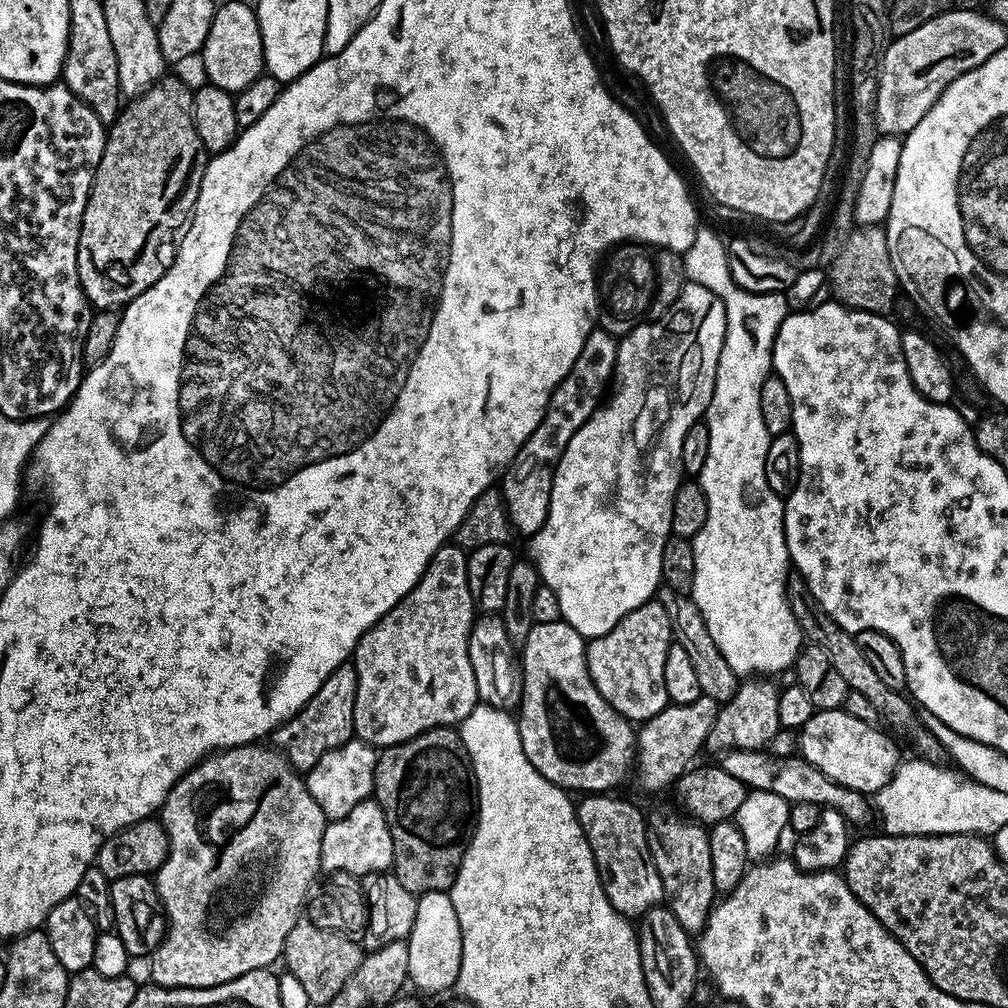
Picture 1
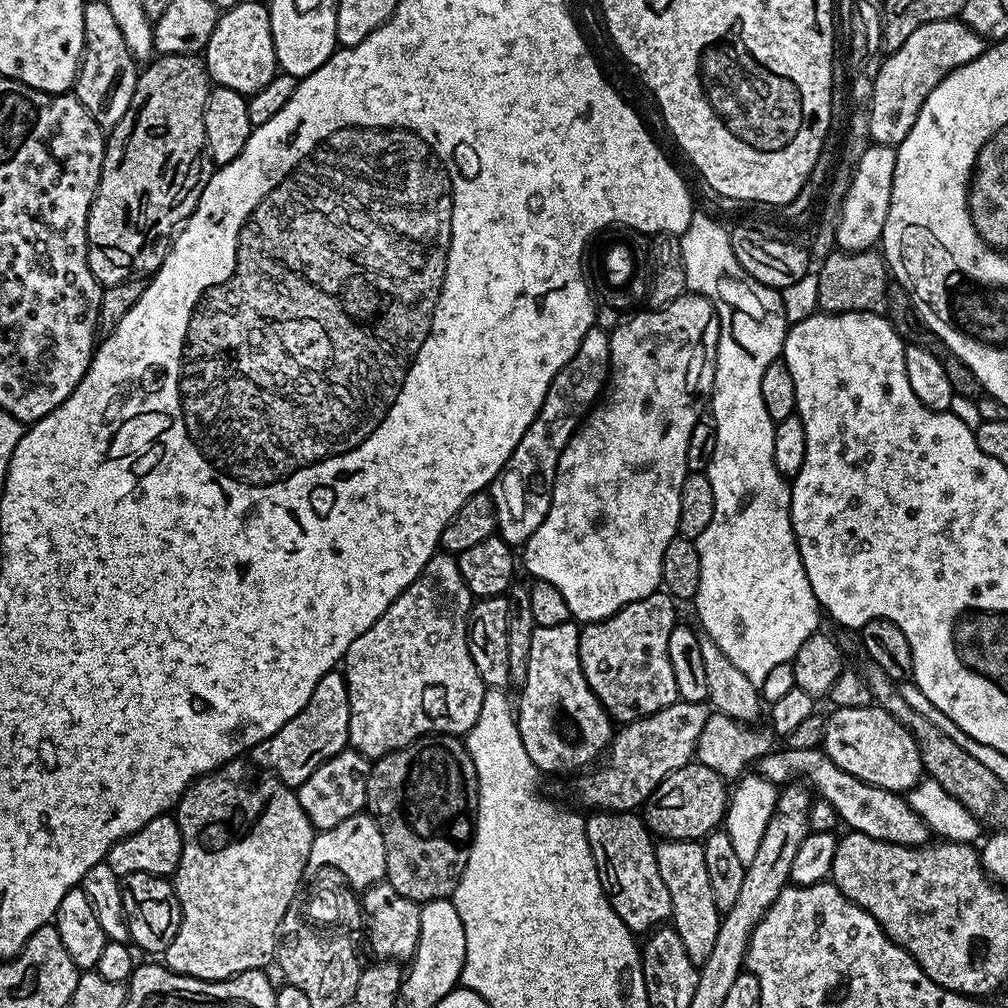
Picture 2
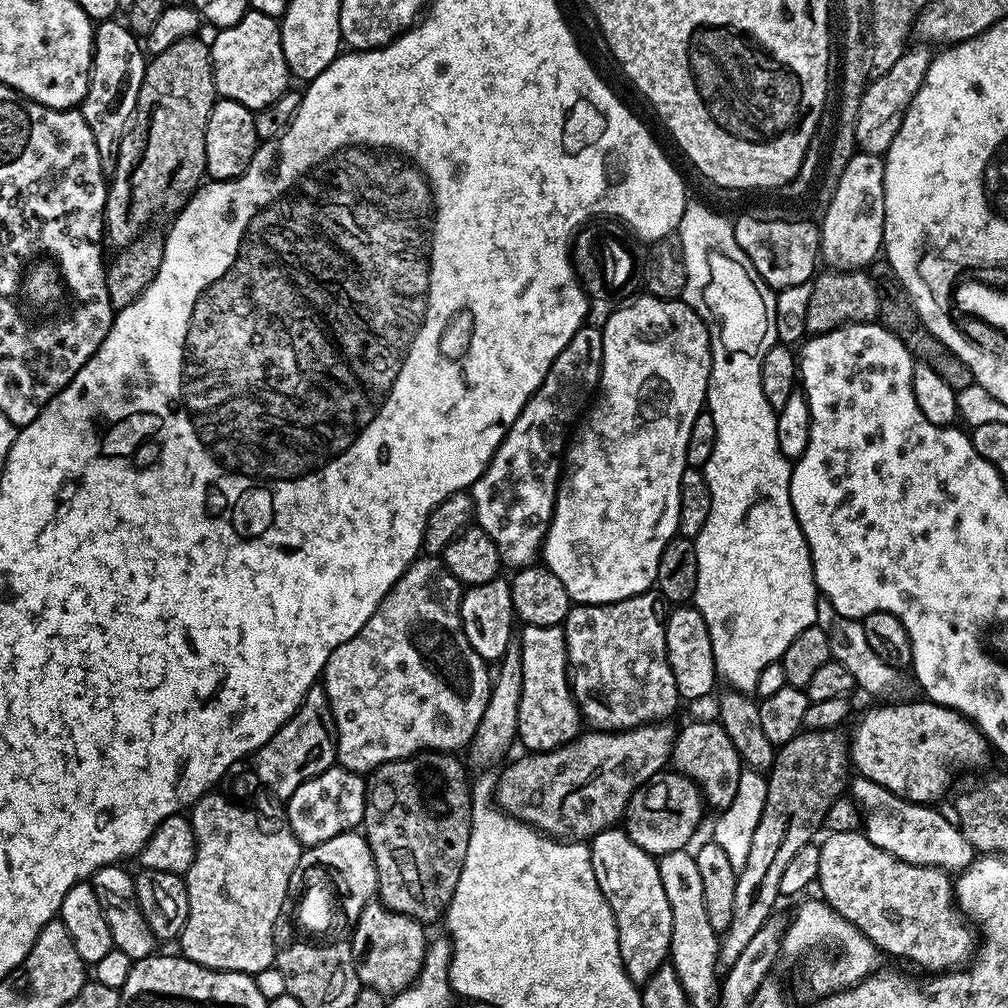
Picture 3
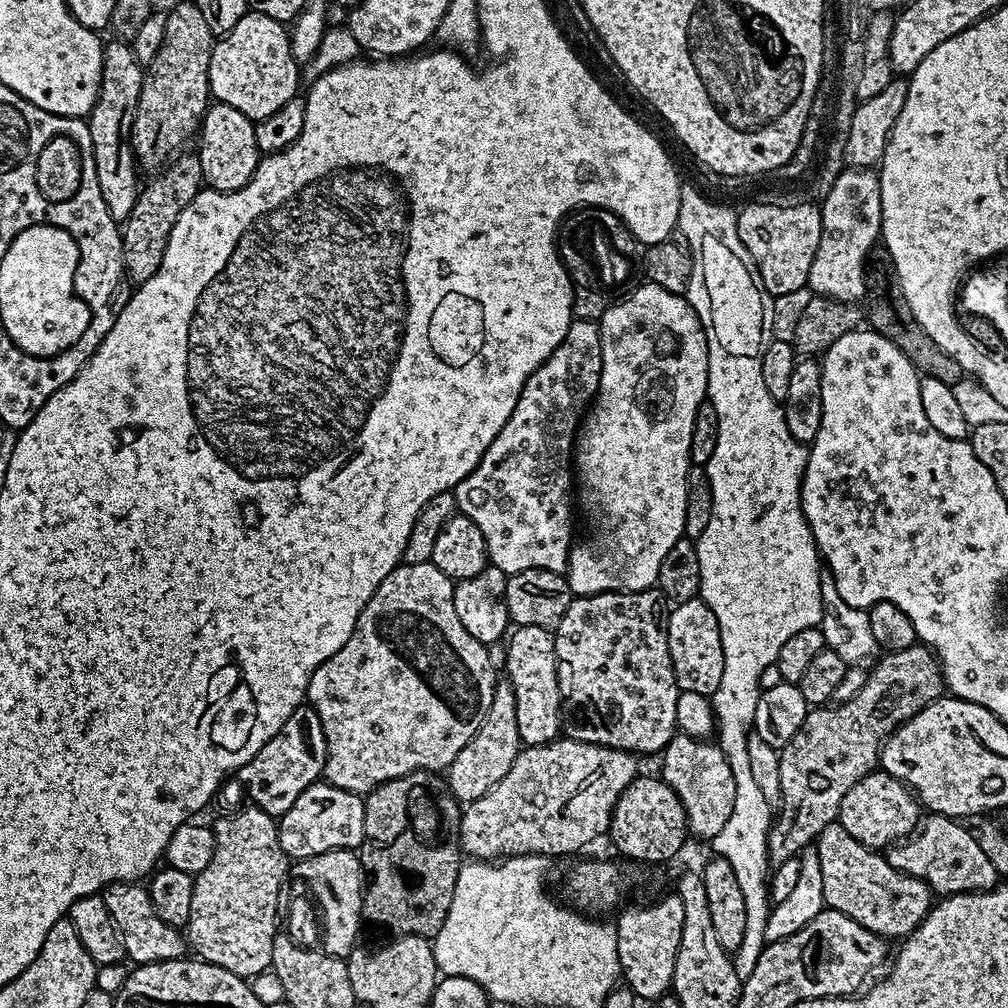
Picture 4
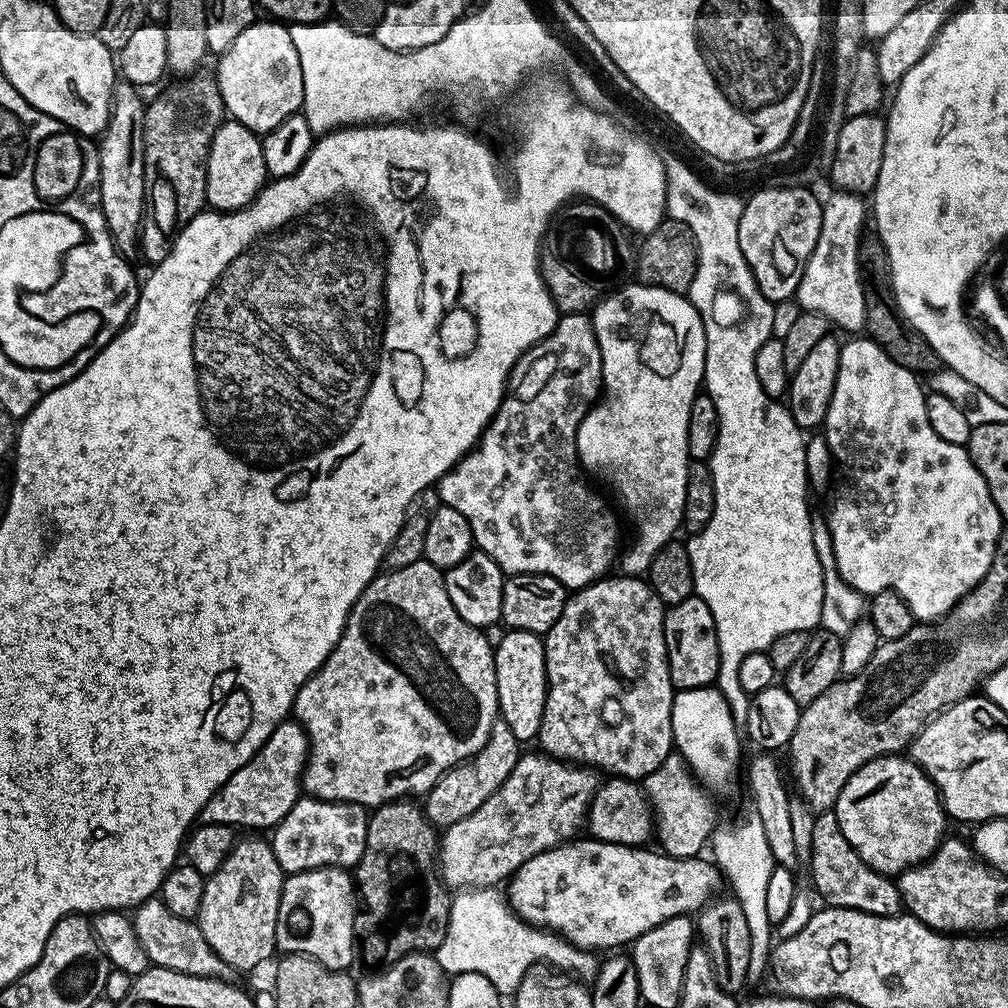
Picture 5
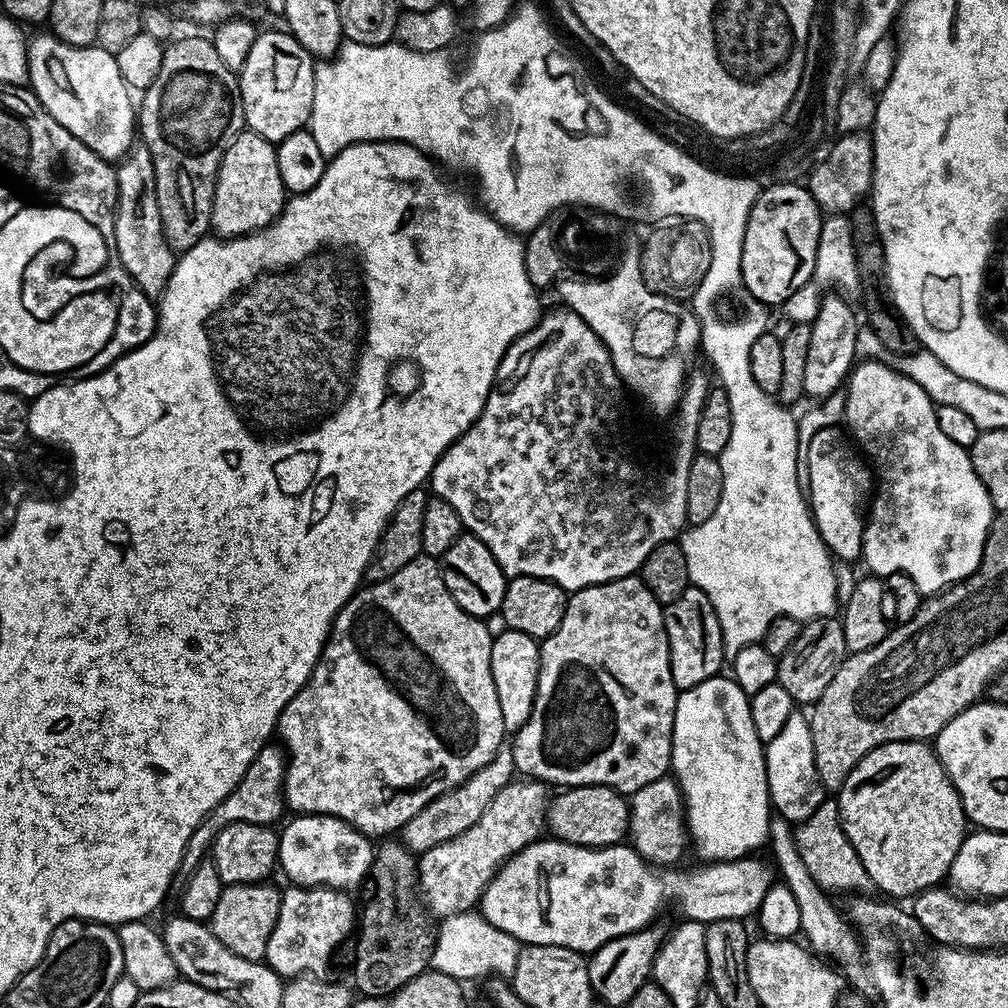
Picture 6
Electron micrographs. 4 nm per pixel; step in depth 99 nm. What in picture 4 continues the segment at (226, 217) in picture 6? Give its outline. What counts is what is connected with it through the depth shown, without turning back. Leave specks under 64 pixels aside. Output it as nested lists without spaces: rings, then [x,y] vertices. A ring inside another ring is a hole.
[[[216,102],[205,112],[198,133],[198,155],[204,184],[214,192],[234,192],[250,182],[254,170],[260,165],[262,153],[256,145],[256,124],[242,110]]]

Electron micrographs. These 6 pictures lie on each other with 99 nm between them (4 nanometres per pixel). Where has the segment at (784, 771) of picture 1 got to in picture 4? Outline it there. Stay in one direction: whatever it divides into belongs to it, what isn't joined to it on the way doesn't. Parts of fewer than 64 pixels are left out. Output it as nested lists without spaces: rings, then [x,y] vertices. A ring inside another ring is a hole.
[[[925,815],[915,834],[887,849],[890,866],[918,878],[940,898],[957,896],[960,892],[986,892],[997,887],[994,862],[986,858],[979,839],[960,824],[963,823],[959,819],[950,816]]]

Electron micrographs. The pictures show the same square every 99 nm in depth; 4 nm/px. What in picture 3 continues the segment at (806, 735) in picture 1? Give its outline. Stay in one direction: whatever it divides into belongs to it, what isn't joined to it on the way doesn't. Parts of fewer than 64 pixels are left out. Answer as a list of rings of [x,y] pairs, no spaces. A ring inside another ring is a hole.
[[[919,698],[913,704],[888,704],[885,708],[872,708],[860,720],[860,725],[852,732],[852,740],[850,736],[850,764],[859,775],[864,776],[870,782],[878,782],[878,786],[882,786],[886,790],[890,790],[896,796],[902,797],[904,800],[909,800],[915,804],[928,804],[931,801],[931,796],[940,796],[948,788],[948,775],[951,774],[955,768],[980,768],[988,760],[988,752],[990,753],[990,745],[988,739],[981,734],[979,728],[968,720],[966,717],[960,715],[959,712],[944,708],[941,704],[933,704],[927,699]]]

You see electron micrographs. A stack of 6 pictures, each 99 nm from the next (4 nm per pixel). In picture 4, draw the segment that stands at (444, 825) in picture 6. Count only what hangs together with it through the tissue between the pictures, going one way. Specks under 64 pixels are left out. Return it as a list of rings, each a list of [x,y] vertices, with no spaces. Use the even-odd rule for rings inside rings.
[[[500,678],[492,691],[490,710],[486,710],[482,726],[478,726],[474,738],[470,738],[466,746],[462,746],[458,758],[454,758],[454,762],[446,769],[449,790],[455,794],[461,805],[482,798],[482,794],[486,794],[491,788],[498,786],[502,778],[506,778],[506,773],[510,771],[510,766],[514,766],[514,758],[518,758],[521,747],[518,734],[518,702],[514,699],[514,686],[508,679]]]

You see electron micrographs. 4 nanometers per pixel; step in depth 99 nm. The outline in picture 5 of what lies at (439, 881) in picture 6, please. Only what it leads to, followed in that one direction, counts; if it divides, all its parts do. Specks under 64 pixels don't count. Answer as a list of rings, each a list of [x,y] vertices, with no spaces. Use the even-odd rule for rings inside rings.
[[[533,750],[529,756],[528,753],[521,755],[520,761],[514,766],[514,770],[510,770],[506,782],[502,782],[500,789],[494,794],[490,794],[490,798],[486,798],[486,802],[482,802],[482,806],[478,806],[478,810],[474,810],[474,814],[462,818],[462,822],[454,822],[448,828],[443,829],[442,835],[438,840],[438,871],[445,885],[452,890],[491,888],[503,885],[526,861],[534,858],[534,854],[542,854],[546,850],[557,848],[558,845],[573,839],[577,835],[576,828],[583,829],[585,827],[588,806],[592,803],[592,796],[596,793],[596,789],[600,787],[601,783],[601,777],[587,766],[573,766],[571,763],[562,760],[553,760],[551,756],[541,754],[536,750]]]

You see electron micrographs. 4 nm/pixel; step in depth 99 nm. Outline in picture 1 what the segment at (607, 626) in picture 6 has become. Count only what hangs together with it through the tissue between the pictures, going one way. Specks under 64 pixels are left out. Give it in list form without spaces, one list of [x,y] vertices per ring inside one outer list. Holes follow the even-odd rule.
[[[656,598],[626,614],[614,630],[591,637],[586,644],[588,669],[598,694],[602,694],[602,698],[606,698],[606,702],[610,702],[610,706],[627,720],[643,722],[654,718],[654,714],[670,703],[664,675],[666,654],[673,643],[670,617]]]

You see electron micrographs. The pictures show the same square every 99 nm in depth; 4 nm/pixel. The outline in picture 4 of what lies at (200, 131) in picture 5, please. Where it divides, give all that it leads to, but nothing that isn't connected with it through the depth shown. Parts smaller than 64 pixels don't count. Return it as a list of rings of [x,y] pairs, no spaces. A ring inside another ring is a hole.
[[[177,155],[163,169],[162,174],[153,175],[156,177],[145,188],[143,185],[142,191],[137,195],[134,210],[123,221],[120,234],[122,258],[127,279],[133,280],[133,285],[145,284],[160,269],[172,227],[178,222],[182,210],[186,210],[186,206],[190,206],[190,202],[202,190],[204,175],[199,155],[184,155]]]

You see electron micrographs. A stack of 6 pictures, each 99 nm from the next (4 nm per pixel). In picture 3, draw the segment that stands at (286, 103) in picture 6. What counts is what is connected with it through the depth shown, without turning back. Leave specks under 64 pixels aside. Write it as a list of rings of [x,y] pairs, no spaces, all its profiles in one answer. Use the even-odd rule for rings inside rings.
[[[251,10],[234,26],[219,29],[215,33],[216,41],[211,41],[212,77],[216,83],[216,91],[225,100],[236,100],[242,106],[259,110],[274,103],[283,92],[289,91],[290,73],[286,66],[286,58],[282,54],[282,38],[277,17],[267,16]]]

